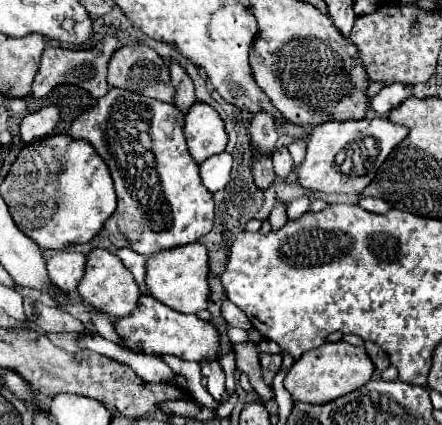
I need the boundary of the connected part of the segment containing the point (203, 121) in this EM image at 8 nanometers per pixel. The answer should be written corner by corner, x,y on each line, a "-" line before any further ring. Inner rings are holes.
194,103
186,115
186,143
192,159
200,165
208,157
222,153
228,135
220,115
206,103

